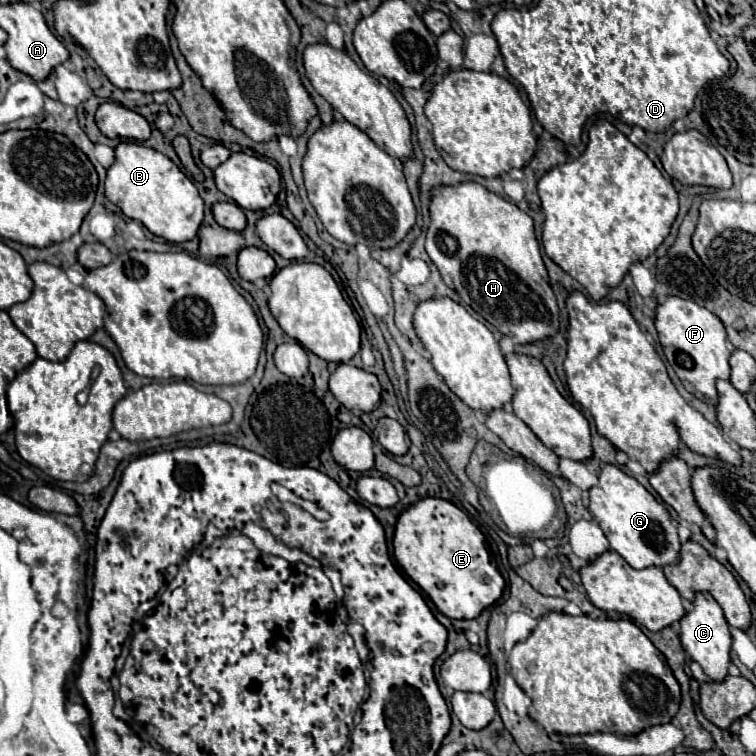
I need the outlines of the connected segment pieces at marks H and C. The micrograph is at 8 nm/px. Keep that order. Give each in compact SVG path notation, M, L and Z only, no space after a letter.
M465 180L457 186L435 186L429 198L429 228L425 234L425 250L437 266L441 278L453 288L465 304L493 324L503 336L515 344L539 342L551 338L559 330L559 308L549 286L549 276L533 232L533 220L505 198L489 192L477 182Z
M697 592L693 598L693 608L679 620L679 640L683 650L691 656L691 660L699 662L703 672L715 680L721 682L727 676L727 666L729 666L729 652L731 652L731 634L729 626L725 622L721 606L713 600L709 592Z

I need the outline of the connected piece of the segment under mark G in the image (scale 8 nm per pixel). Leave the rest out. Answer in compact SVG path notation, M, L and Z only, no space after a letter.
M605 464L601 468L599 484L589 490L587 508L593 520L601 526L611 550L621 554L629 566L641 570L647 566L667 566L679 562L681 544L677 536L677 522L651 492L615 464Z

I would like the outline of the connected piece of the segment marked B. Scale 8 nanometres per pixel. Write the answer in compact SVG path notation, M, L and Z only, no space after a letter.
M121 142L115 148L115 162L107 170L105 196L113 204L117 204L127 218L141 222L151 234L155 234L159 238L165 238L173 244L187 242L187 240L195 238L195 234L197 234L197 230L203 222L203 200L201 200L195 184L167 156L163 156L161 152L157 152L153 148L137 144L137 142Z

